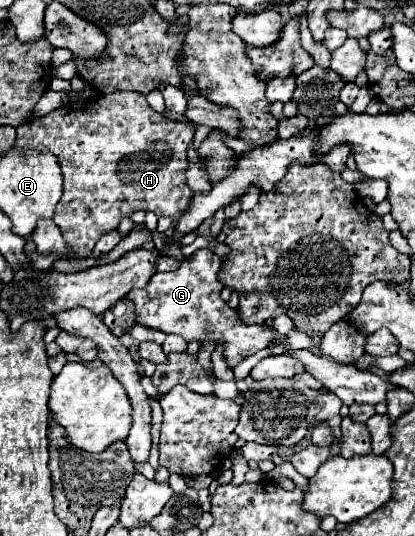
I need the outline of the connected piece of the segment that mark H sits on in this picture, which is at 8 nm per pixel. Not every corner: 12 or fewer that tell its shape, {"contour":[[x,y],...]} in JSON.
{"contour":[[137,91],[17,127],[65,189],[77,257],[135,211],[179,219],[195,129]]}

